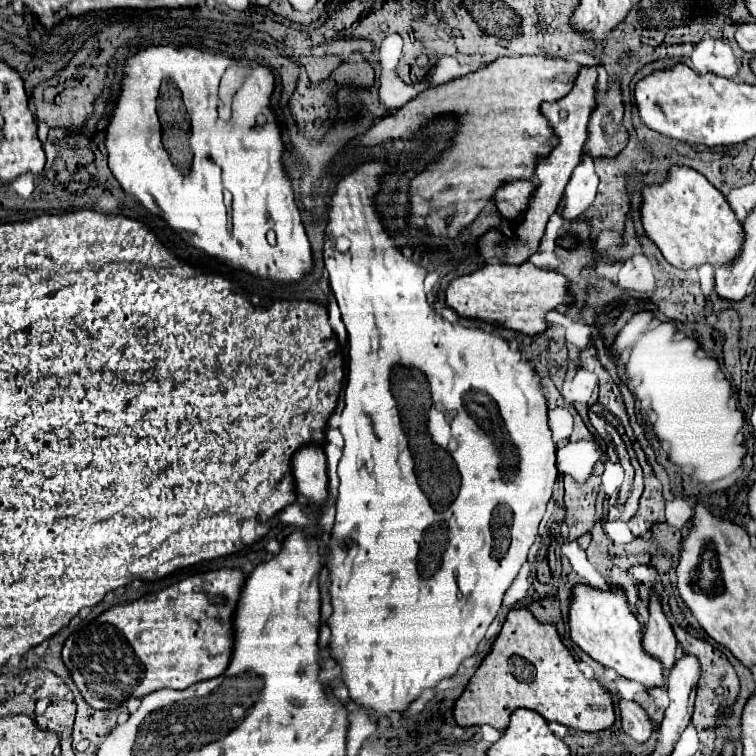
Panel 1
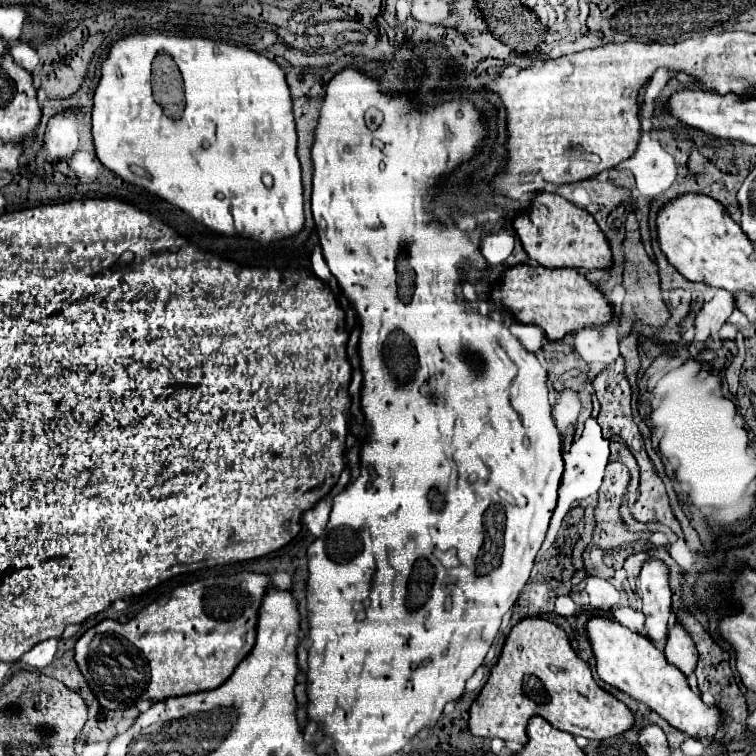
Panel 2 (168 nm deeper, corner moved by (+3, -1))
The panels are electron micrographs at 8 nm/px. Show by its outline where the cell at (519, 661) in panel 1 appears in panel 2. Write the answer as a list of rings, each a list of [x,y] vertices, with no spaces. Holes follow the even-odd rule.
[[[528,617],[512,627],[496,667],[492,669],[478,699],[472,703],[468,723],[470,733],[476,737],[500,737],[504,741],[526,743],[528,719],[544,713],[544,703],[550,703],[546,685],[564,685],[562,695],[550,695],[552,703],[554,699],[598,699],[600,713],[612,713],[612,717],[618,717],[616,707],[622,703],[594,681],[590,665],[576,655],[566,631],[546,619]]]

